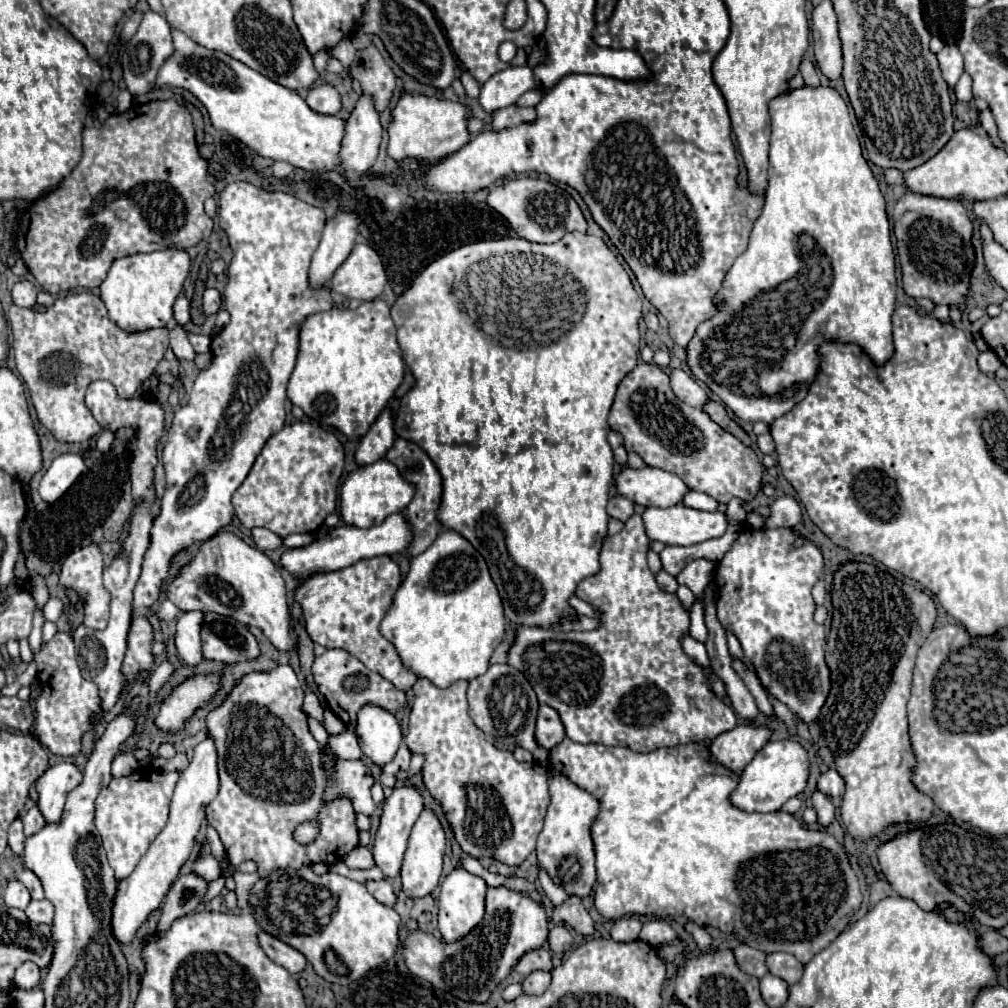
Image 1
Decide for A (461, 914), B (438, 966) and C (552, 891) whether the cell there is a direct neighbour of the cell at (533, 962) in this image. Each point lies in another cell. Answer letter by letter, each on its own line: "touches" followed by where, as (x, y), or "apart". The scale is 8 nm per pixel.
A: apart
B: touches (526, 953)
C: apart

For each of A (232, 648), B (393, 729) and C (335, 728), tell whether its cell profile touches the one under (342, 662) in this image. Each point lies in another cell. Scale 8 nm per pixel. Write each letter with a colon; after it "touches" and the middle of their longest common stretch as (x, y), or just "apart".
A: apart
B: touches (375, 705)
C: touches (337, 716)

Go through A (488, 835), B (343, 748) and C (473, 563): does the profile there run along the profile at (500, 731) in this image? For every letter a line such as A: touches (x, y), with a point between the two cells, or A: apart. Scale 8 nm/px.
A: touches (478, 727)
B: apart
C: touches (479, 675)

